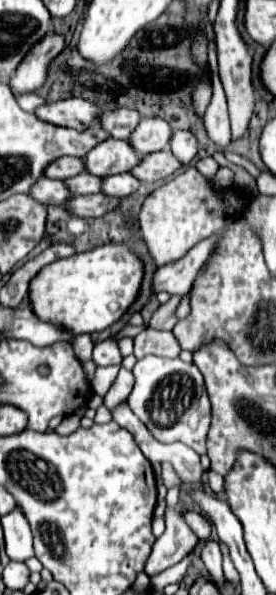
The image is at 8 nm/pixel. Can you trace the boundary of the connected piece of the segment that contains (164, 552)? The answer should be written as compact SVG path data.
M166 507L164 521L166 521L166 531L156 539L152 555L146 563L148 577L176 565L198 545L198 537L192 533L192 529L188 529L188 523L184 521L180 509Z

